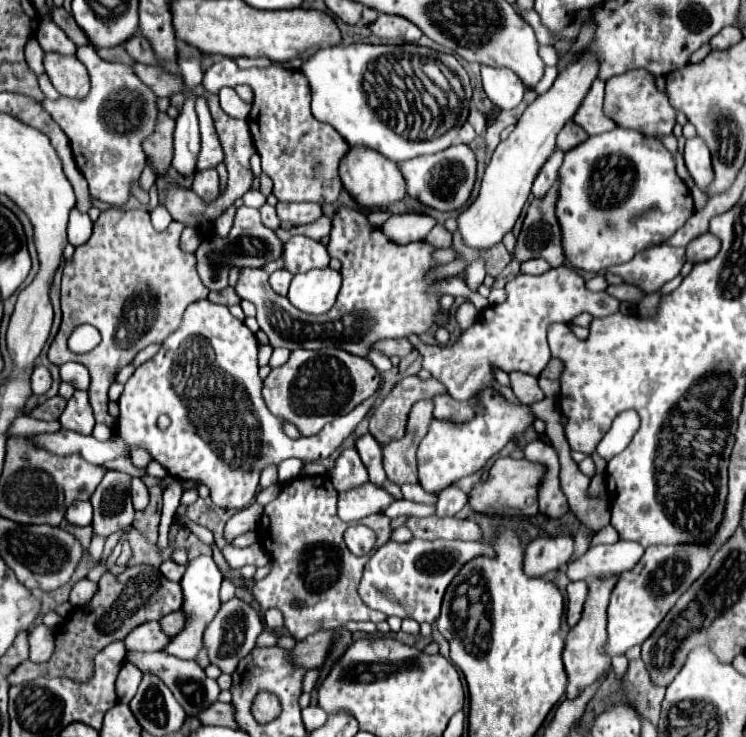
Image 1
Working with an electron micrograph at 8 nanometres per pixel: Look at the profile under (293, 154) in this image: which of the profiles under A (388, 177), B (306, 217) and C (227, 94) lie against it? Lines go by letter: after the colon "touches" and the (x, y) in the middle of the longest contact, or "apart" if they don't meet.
A: touches (338, 169)
B: touches (300, 202)
C: touches (223, 87)

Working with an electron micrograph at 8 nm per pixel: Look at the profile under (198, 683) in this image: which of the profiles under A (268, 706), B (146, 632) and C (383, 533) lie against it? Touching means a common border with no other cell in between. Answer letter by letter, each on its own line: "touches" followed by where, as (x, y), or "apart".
A: apart
B: touches (145, 651)
C: apart

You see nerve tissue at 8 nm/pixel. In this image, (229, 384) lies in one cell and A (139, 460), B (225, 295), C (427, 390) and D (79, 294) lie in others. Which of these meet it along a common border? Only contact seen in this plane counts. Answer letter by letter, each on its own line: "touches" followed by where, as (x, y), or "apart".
A: touches (144, 449)
B: touches (217, 303)
C: touches (371, 410)
D: touches (182, 317)

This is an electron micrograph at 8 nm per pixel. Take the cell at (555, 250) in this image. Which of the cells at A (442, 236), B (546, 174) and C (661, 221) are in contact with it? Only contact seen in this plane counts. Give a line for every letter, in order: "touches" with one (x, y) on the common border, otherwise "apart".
A: apart
B: touches (548, 191)
C: touches (557, 222)

